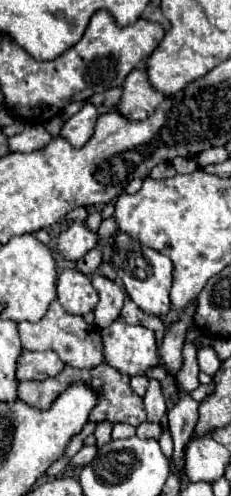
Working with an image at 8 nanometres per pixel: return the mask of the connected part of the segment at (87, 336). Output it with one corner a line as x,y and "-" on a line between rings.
54,300
44,314
42,320
38,322
20,322
18,324
20,340
24,350
54,350
60,360
68,366
74,368
94,368
104,362
104,352
102,352
102,334
100,328
94,324
88,324
82,316
72,316
64,312
58,300

